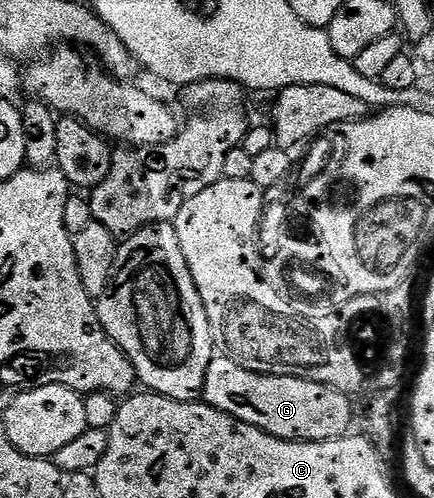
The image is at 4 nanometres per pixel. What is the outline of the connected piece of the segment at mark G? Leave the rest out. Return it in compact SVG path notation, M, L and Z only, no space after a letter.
M221 354L208 366L202 396L216 410L282 440L334 440L347 435L352 424L352 400L347 393L300 378L253 372Z

